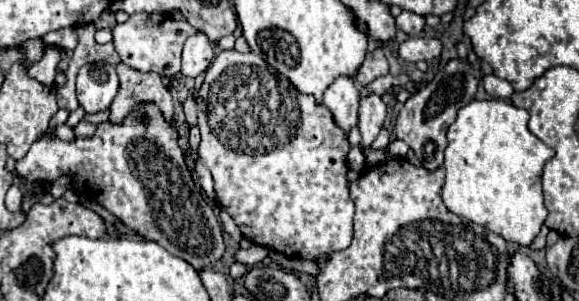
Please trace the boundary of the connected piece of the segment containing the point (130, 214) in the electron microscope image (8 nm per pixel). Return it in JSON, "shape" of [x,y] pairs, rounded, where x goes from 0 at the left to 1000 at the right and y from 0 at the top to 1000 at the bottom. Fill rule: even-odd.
{"shape":[[[238,352],[211,412],[173,412],[159,458],[107,472],[97,452],[76,445],[52,485],[48,512],[28,538],[28,571],[52,605],[93,605],[107,578],[121,585],[138,638],[169,664],[245,791],[273,804],[294,844],[349,897],[363,890],[387,844],[383,751],[366,684],[359,684],[339,625],[304,465],[304,425],[294,419],[266,352]],[[238,379],[256,385],[259,405],[238,405]]]}

